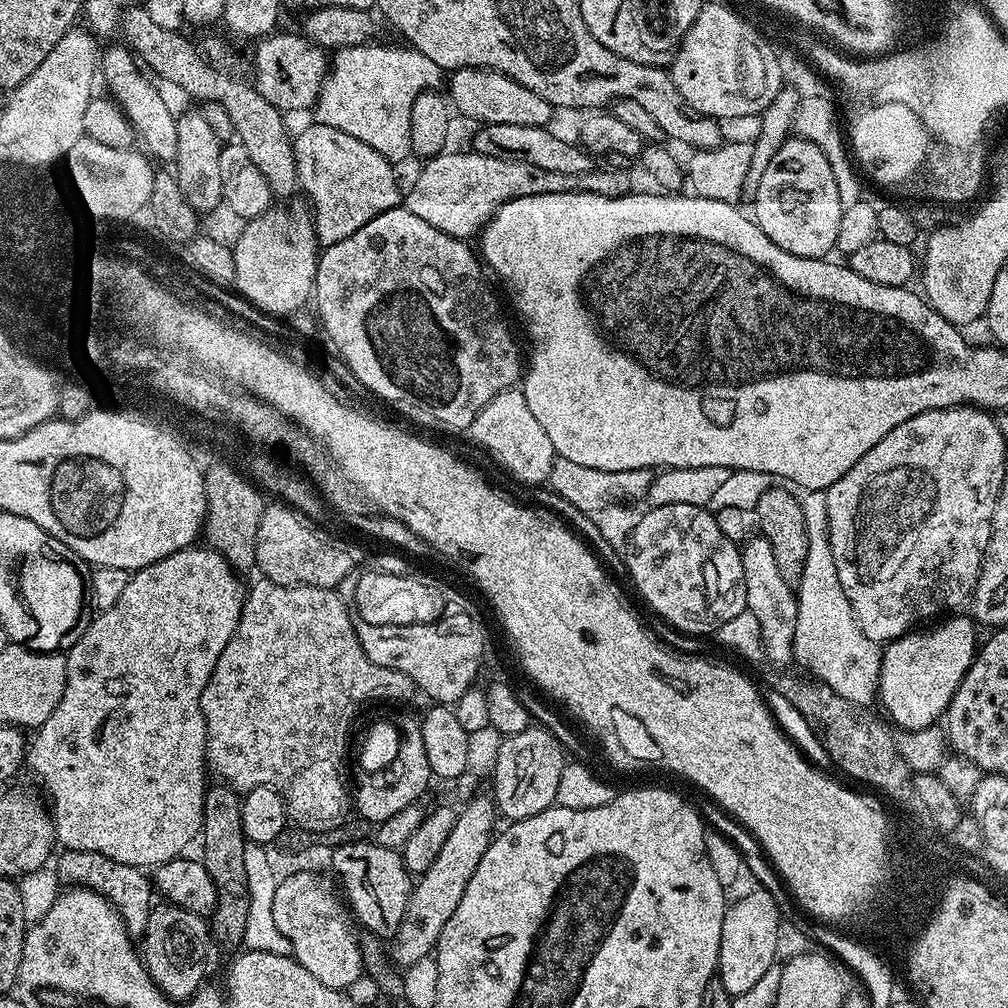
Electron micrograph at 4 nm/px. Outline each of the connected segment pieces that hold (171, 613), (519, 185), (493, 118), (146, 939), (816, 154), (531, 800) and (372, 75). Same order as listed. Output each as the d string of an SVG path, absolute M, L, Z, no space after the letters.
M193 546L191 548L183 548L174 554L170 554L166 558L162 558L158 562L154 562L145 568L138 568L128 577L128 585L126 590L122 590L118 602L114 602L114 606L103 609L99 614L93 615L92 625L86 630L86 634L82 634L82 638L78 638L76 645L66 652L66 690L62 690L62 698L58 702L58 706L54 710L54 714L50 714L50 718L46 718L46 722L35 733L36 736L31 737L30 743L26 748L26 768L32 771L38 779L44 783L44 788L48 791L47 799L50 801L50 811L52 813L52 821L56 823L56 839L59 847L64 850L94 850L94 854L106 854L106 858L114 858L114 862L126 862L126 866L134 866L145 870L155 870L160 865L177 859L188 848L188 843L192 839L201 835L204 826L204 794L206 791L206 783L204 784L204 772L206 773L206 722L202 714L202 706L200 699L202 698L202 690L206 690L206 686L210 682L210 678L214 674L214 666L218 662L218 658L222 654L222 650L226 650L226 642L230 642L230 638L234 634L234 630L240 621L240 615L244 610L244 602L246 599L246 584L240 580L236 569L228 565L228 560L222 554L218 554L213 548L207 546Z
M475 150L452 151L439 152L431 160L423 161L424 169L417 174L416 181L409 188L407 186L402 204L410 210L410 214L418 214L422 222L430 222L434 230L442 230L442 234L450 234L465 242L479 237L485 226L496 215L496 211L514 198L530 198L538 194L562 194L563 192L589 192L598 194L602 198L618 198L627 196L633 191L631 178L620 168L597 167L586 174L561 174L558 170L546 170L542 166L533 166L530 162L518 162L510 158L490 158L486 154L478 154Z
M457 68L447 77L446 96L451 107L477 125L501 124L502 126L538 126L551 125L554 109L546 98L538 98L534 90L526 90L514 78L501 72L491 72L489 68Z
M160 902L153 907L142 937L142 959L150 978L169 1000L191 1000L205 983L204 971L208 968L208 947L214 944L207 919L177 904Z
M789 138L770 158L770 166L766 166L766 174L762 174L762 182L758 182L758 190L754 197L756 212L754 219L757 226L782 250L786 250L795 256L811 256L824 258L831 253L836 246L838 238L838 222L842 218L846 205L840 201L838 194L838 182L834 182L834 170L830 170L830 162L826 154L814 142L799 138Z
M529 726L522 734L503 737L497 764L490 775L490 792L499 815L503 819L505 816L508 822L525 820L553 807L558 794L558 778L562 778L565 763L566 752L547 727Z
M369 42L341 48L331 57L328 76L324 80L320 97L314 105L314 113L316 112L314 120L317 124L325 124L342 130L343 133L366 142L367 146L372 146L385 159L398 162L412 156L410 112L414 110L414 100L418 98L418 94L439 89L445 83L446 72L434 62L430 62L426 54L417 52L411 46L395 48L392 44L376 43Z

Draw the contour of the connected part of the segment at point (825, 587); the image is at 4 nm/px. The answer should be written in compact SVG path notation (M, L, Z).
M805 491L800 496L810 551L806 554L806 570L802 570L798 585L798 618L792 655L797 665L804 664L805 673L830 686L850 702L868 706L878 696L882 648L877 641L862 634L846 598L846 590L842 590L842 582L838 582L838 566L834 566L834 550L830 550L827 497L827 491Z

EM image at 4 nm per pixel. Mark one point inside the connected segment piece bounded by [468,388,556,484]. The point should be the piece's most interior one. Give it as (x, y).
(506, 427)

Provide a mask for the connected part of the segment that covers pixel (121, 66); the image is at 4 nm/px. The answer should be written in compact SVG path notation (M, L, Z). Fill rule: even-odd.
M123 43L120 44L106 49L105 52L103 49L98 60L99 75L102 80L108 83L109 90L107 89L107 91L127 116L128 121L131 122L132 129L135 130L137 137L141 141L144 139L145 146L143 145L143 147L146 149L147 155L157 161L159 161L158 159L168 160L168 162L175 161L176 151L178 150L176 116L174 112L168 109L167 102L160 97L159 90L147 80L149 77L143 71L140 73L136 69L138 60L132 49Z

